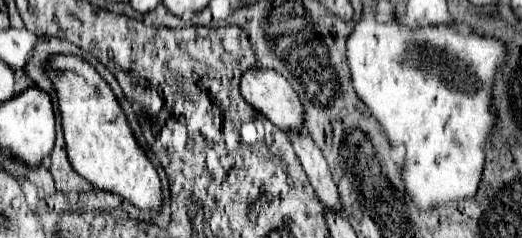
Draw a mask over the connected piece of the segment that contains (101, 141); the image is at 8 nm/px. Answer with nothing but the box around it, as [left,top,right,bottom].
[49,54,163,210]

